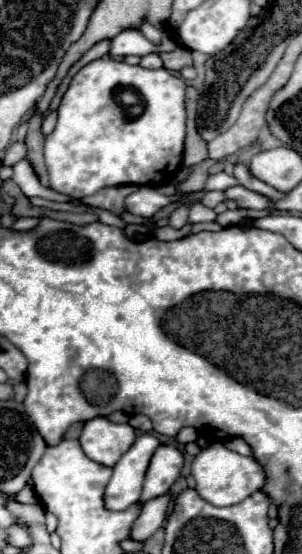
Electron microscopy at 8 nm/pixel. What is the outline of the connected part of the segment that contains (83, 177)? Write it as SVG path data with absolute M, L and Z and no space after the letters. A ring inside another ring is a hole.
M105 55L101 59L95 59L91 61L89 65L85 65L69 83L65 95L61 97L61 103L59 103L59 109L57 109L57 125L53 129L51 135L45 137L45 165L47 165L47 171L49 171L49 181L51 181L51 189L59 191L59 193L65 193L73 199L81 199L81 197L87 197L87 195L93 195L105 187L117 187L117 185L159 185L163 181L167 181L181 165L181 155L183 155L183 141L185 141L185 81L177 75L177 73L171 73L167 69L143 69L143 67L133 67L133 65L127 65L123 61L115 61L113 57ZM125 87L133 87L141 99L143 99L143 113L139 117L131 117L123 105L119 105L119 99L117 99L117 91L119 89L125 89Z

